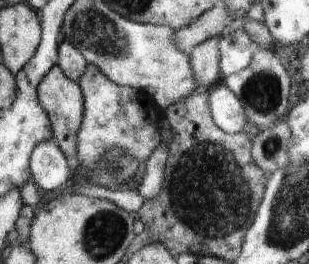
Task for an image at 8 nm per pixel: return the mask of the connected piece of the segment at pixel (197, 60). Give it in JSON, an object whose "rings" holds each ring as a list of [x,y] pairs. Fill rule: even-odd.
{"rings":[[[208,37],[189,53],[190,65],[198,86],[210,87],[222,81],[220,71],[220,38]]]}

